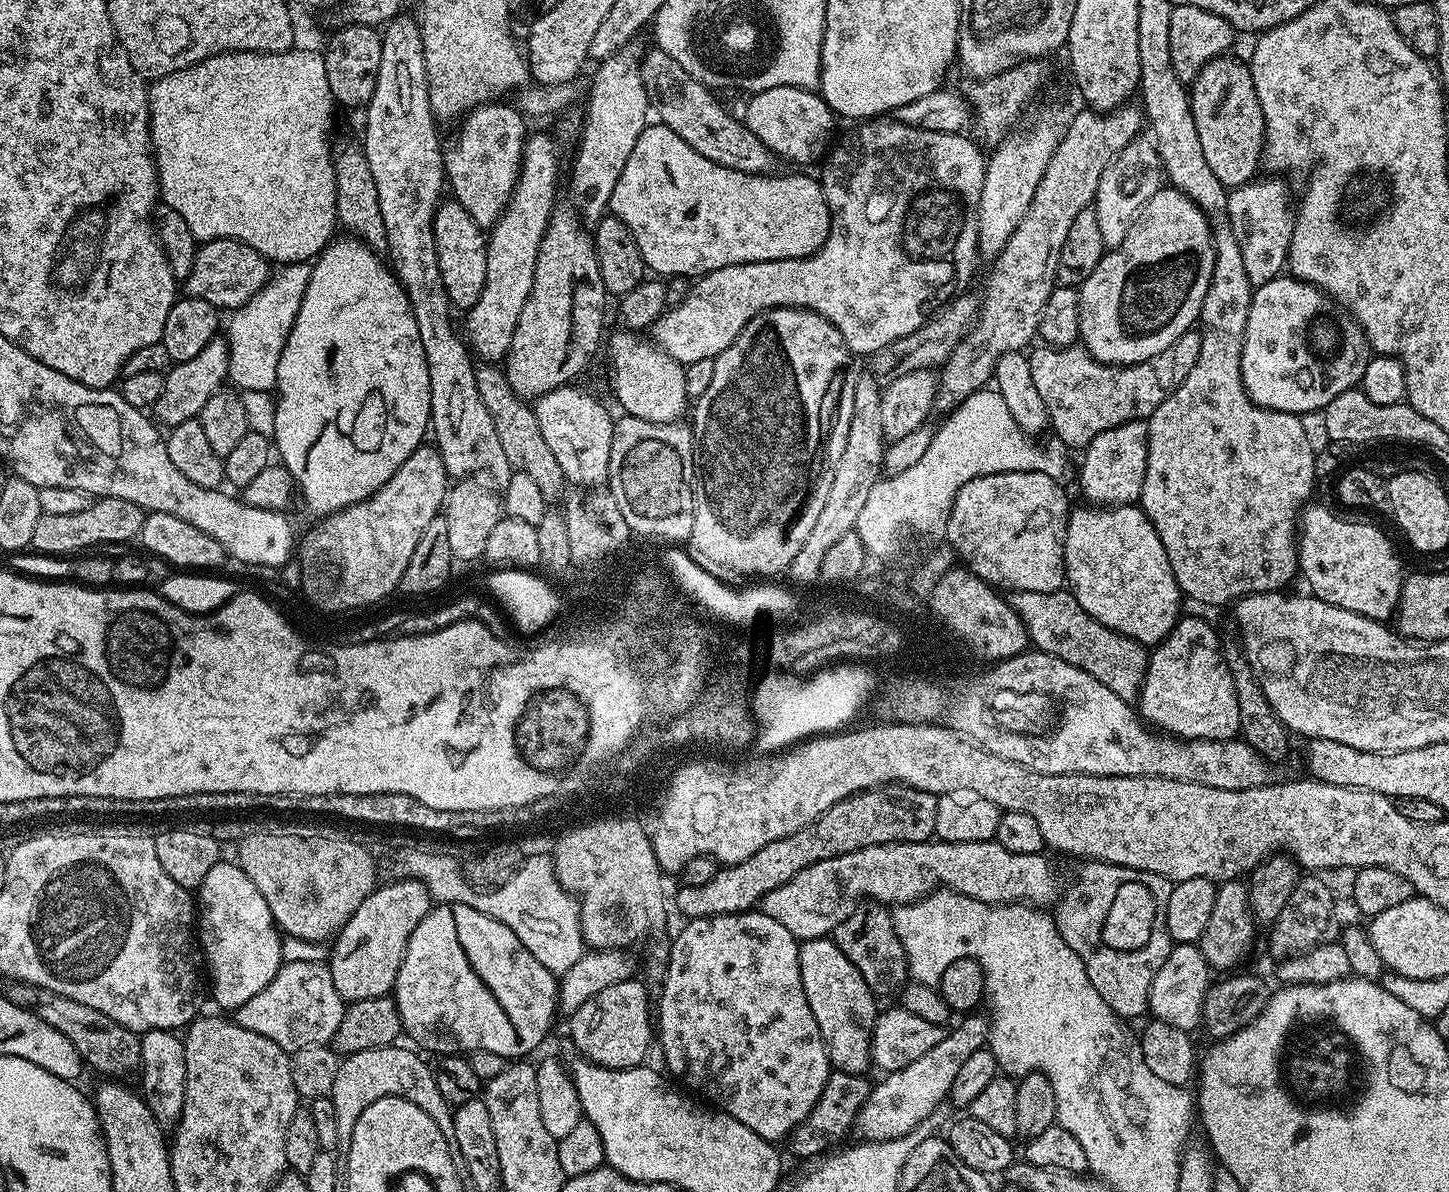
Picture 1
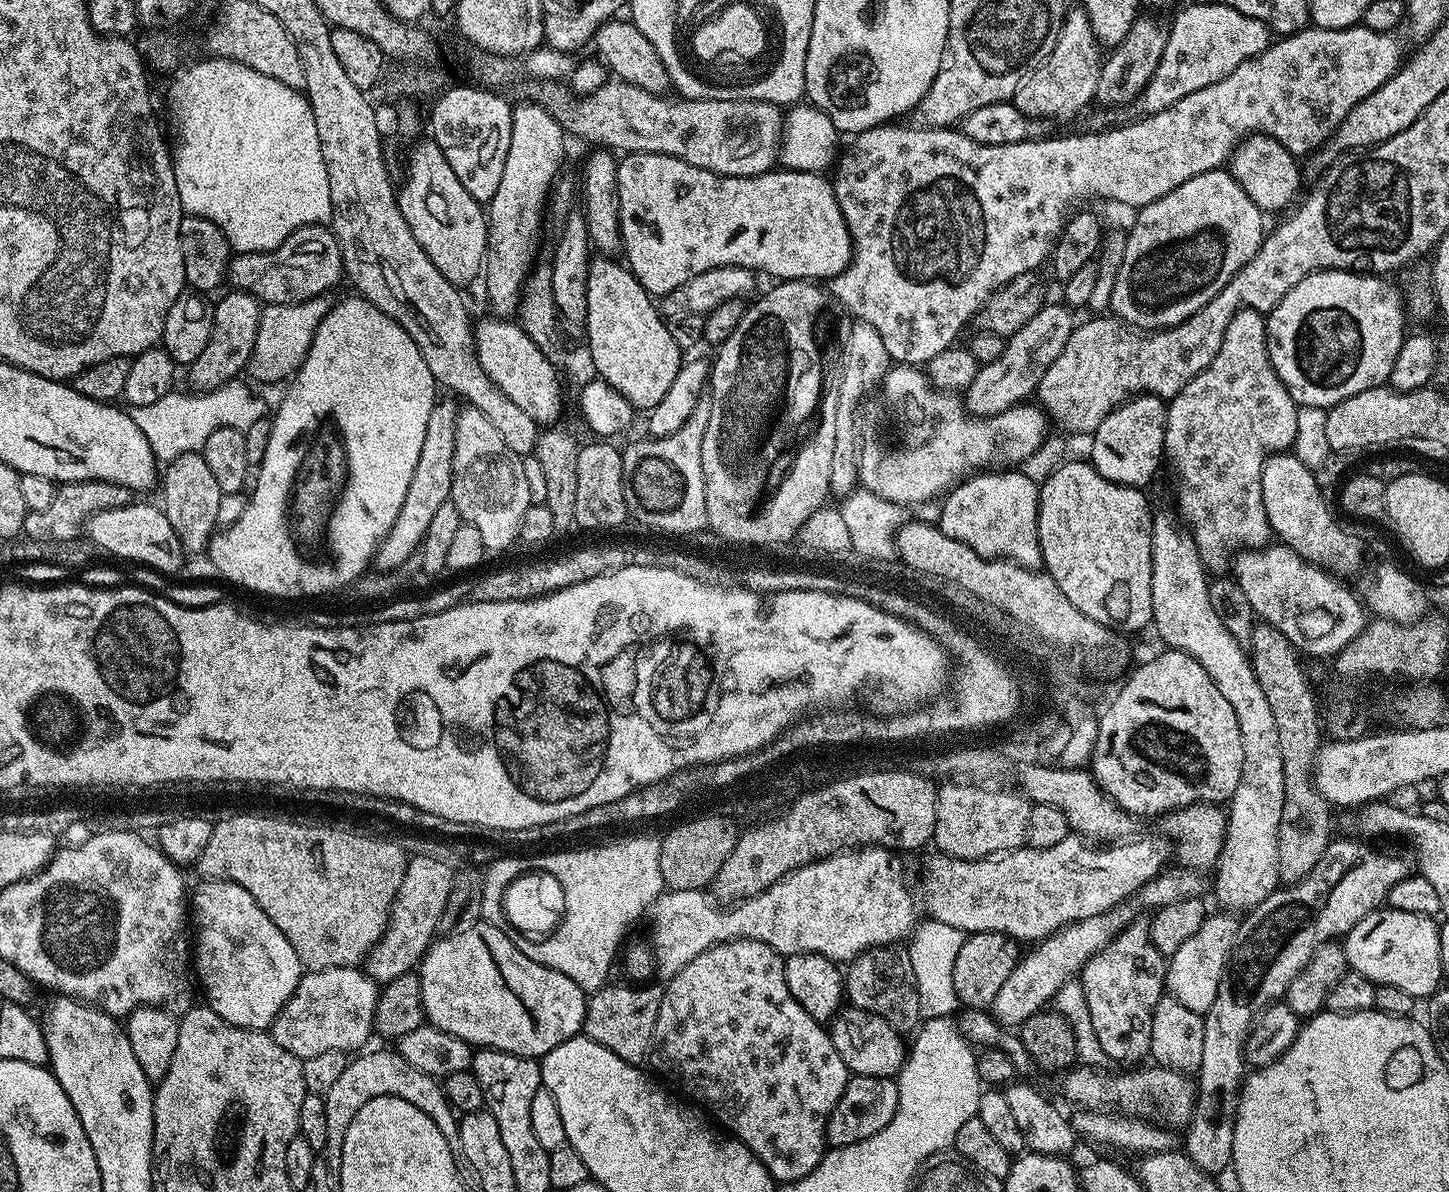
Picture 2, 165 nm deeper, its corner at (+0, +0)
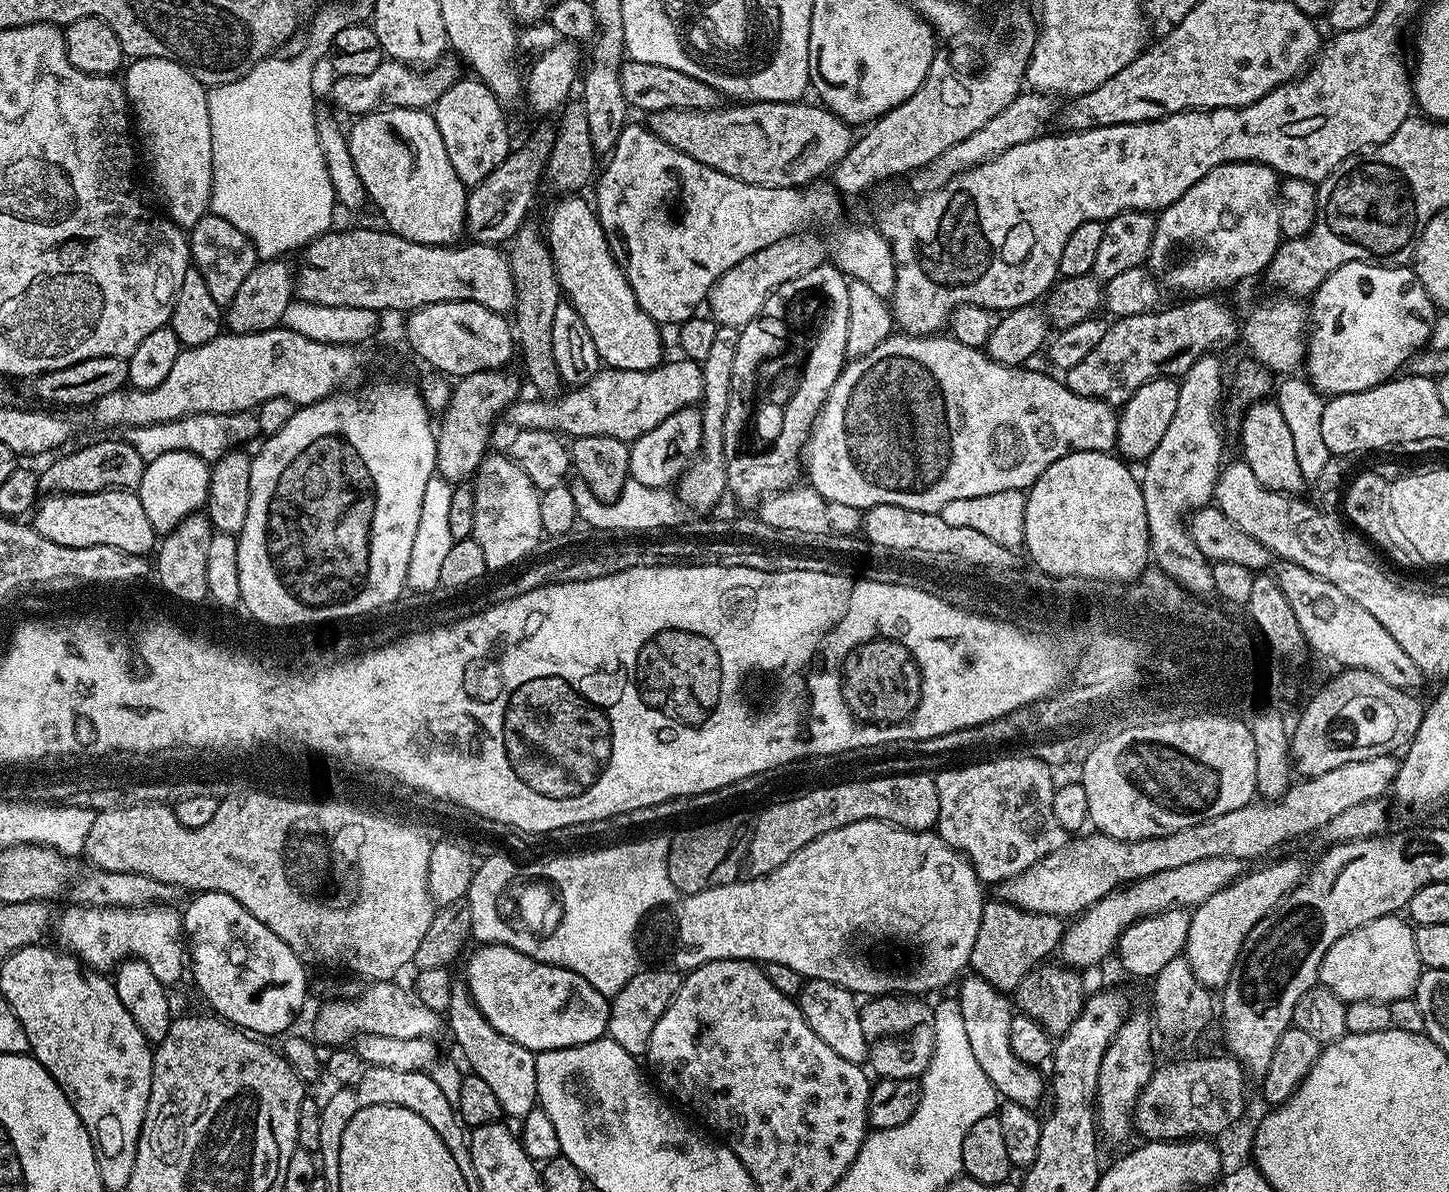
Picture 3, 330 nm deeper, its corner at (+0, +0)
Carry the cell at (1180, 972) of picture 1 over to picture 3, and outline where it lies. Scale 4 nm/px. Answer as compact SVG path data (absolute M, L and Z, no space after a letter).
M1280 860L1277 864L1264 864L1261 868L1245 871L1232 884L1218 894L1197 904L1191 913L1192 921L1184 943L1183 955L1188 961L1194 978L1209 990L1223 990L1246 942L1246 934L1266 914L1288 896L1306 875L1306 864L1300 860Z

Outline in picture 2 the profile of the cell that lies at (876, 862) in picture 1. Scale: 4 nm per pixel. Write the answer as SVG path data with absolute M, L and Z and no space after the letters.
M1070 834L1066 838L1062 838L1062 842L1057 842L1054 846L1046 846L1045 848L1029 848L1025 846L1023 848L1016 848L1013 852L1002 852L994 856L984 856L981 860L963 860L962 858L954 858L953 856L943 854L932 854L932 857L928 860L927 915L946 926L954 926L958 930L965 932L965 934L973 932L1001 932L1001 934L1016 942L1021 942L1020 940L1032 940L1031 942L1046 940L1049 936L1056 935L1060 929L1066 927L1068 924L1077 924L1079 920L1094 918L1106 910L1117 908L1119 904L1123 904L1129 898L1135 897L1141 888L1144 888L1155 876L1159 876L1165 871L1166 865L1164 863L1167 862L1168 856L1170 860L1170 844L1163 835L1144 836L1141 840L1132 839L1128 838L1123 842L1112 842L1107 846L1097 846L1079 834Z

